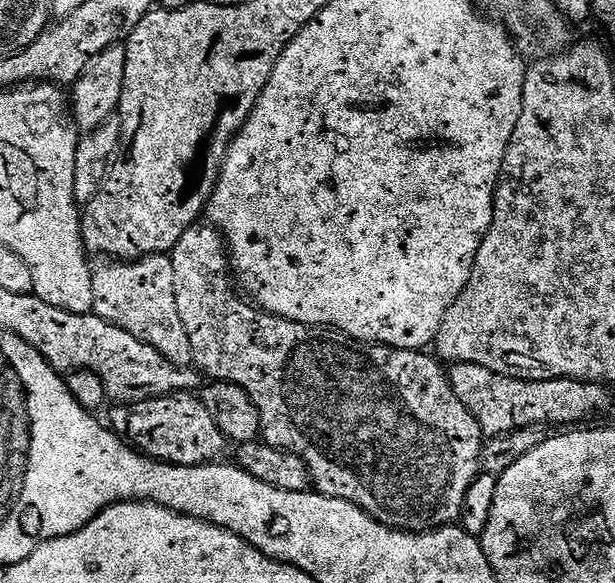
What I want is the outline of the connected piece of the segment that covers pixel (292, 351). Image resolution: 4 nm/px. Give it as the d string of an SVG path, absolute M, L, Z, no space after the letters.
M193 225L186 229L178 243L174 244L169 252L174 274L176 309L180 313L180 321L188 333L190 358L193 366L203 376L210 375L206 377L211 380L240 385L240 389L244 389L244 393L248 393L248 397L256 405L258 416L262 422L261 438L269 447L275 447L281 451L291 451L294 455L299 455L305 461L307 469L310 470L310 481L317 494L348 501L364 513L371 515L377 523L382 523L396 531L417 533L433 531L435 527L453 524L457 520L454 518L462 511L462 498L466 495L465 489L462 488L466 483L466 471L462 468L462 463L470 463L473 459L475 462L479 458L480 440L483 438L484 432L445 383L444 371L441 371L422 351L402 351L399 347L383 347L381 345L355 345L350 341L333 343L332 340L322 336L325 334L315 333L302 323L293 323L278 315L269 315L267 311L251 305L245 298L242 298L243 300L237 299L234 296L235 288L228 278L228 272L231 270L228 248L222 236L219 235L218 228L213 225L200 226Z

